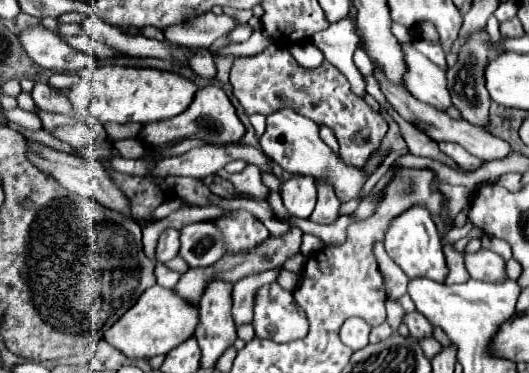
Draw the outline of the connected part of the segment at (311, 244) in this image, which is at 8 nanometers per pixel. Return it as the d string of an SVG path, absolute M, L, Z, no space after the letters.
M304 233L300 251L304 256L310 256L318 252L323 245L323 242L318 240L316 236Z

